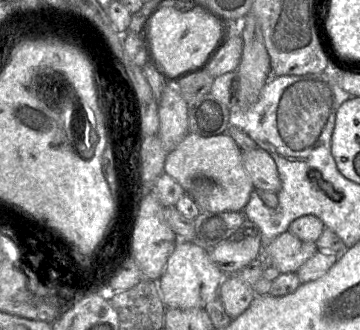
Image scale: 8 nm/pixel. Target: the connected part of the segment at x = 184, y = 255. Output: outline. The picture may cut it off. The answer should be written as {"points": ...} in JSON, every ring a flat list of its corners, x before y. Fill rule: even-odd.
{"points":[[179,239,158,280,158,291,167,308,205,309,207,304,218,295,225,277,225,273,211,259,208,250,188,240]]}

